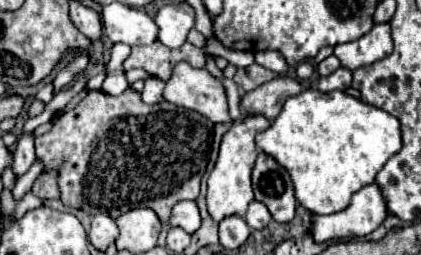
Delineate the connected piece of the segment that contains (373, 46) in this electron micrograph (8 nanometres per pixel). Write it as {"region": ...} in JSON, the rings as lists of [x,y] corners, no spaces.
{"region":[[[390,23],[374,25],[370,33],[360,37],[358,41],[336,45],[334,55],[340,59],[342,67],[354,71],[364,65],[372,65],[374,61],[390,55],[394,43],[390,41]]]}

